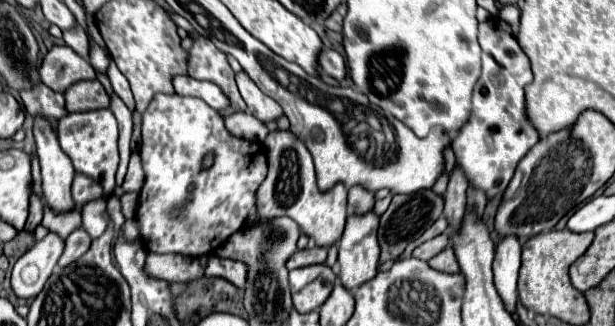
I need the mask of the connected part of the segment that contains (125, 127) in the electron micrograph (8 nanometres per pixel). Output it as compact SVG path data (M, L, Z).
M118 95L112 97L110 103L112 113L118 119L120 125L120 165L118 165L118 173L116 173L116 185L120 187L126 175L126 167L128 167L128 157L130 157L130 135L132 135L132 111L122 103L122 99Z

